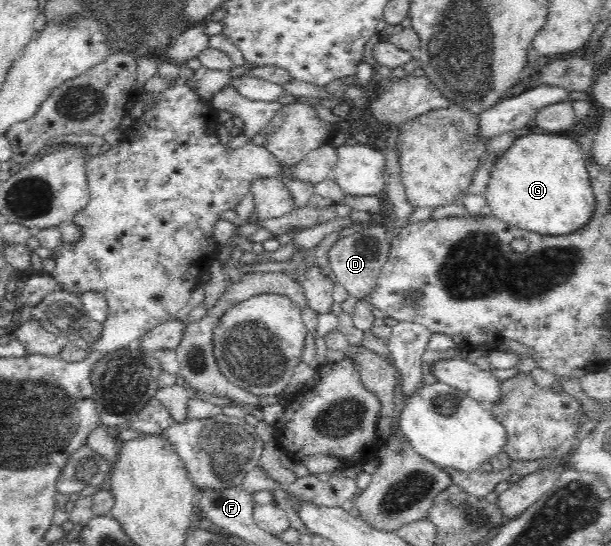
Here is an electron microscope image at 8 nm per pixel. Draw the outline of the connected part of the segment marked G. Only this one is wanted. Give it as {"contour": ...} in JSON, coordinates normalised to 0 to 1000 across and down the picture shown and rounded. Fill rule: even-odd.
{"contour":[[[871,244],[843,253],[841,258],[820,280],[813,284],[812,293],[805,299],[802,311],[799,311],[800,332],[792,352],[792,361],[799,372],[799,386],[815,397],[818,403],[835,414],[846,414],[853,419],[861,419],[876,427],[884,427],[894,432],[907,432],[915,429],[935,427],[938,421],[953,418],[953,412],[961,408],[964,396],[969,392],[972,381],[974,357],[967,344],[967,328],[964,311],[961,310],[961,295],[957,295],[957,278],[951,271],[951,262],[938,258],[923,245],[917,244]]]}

